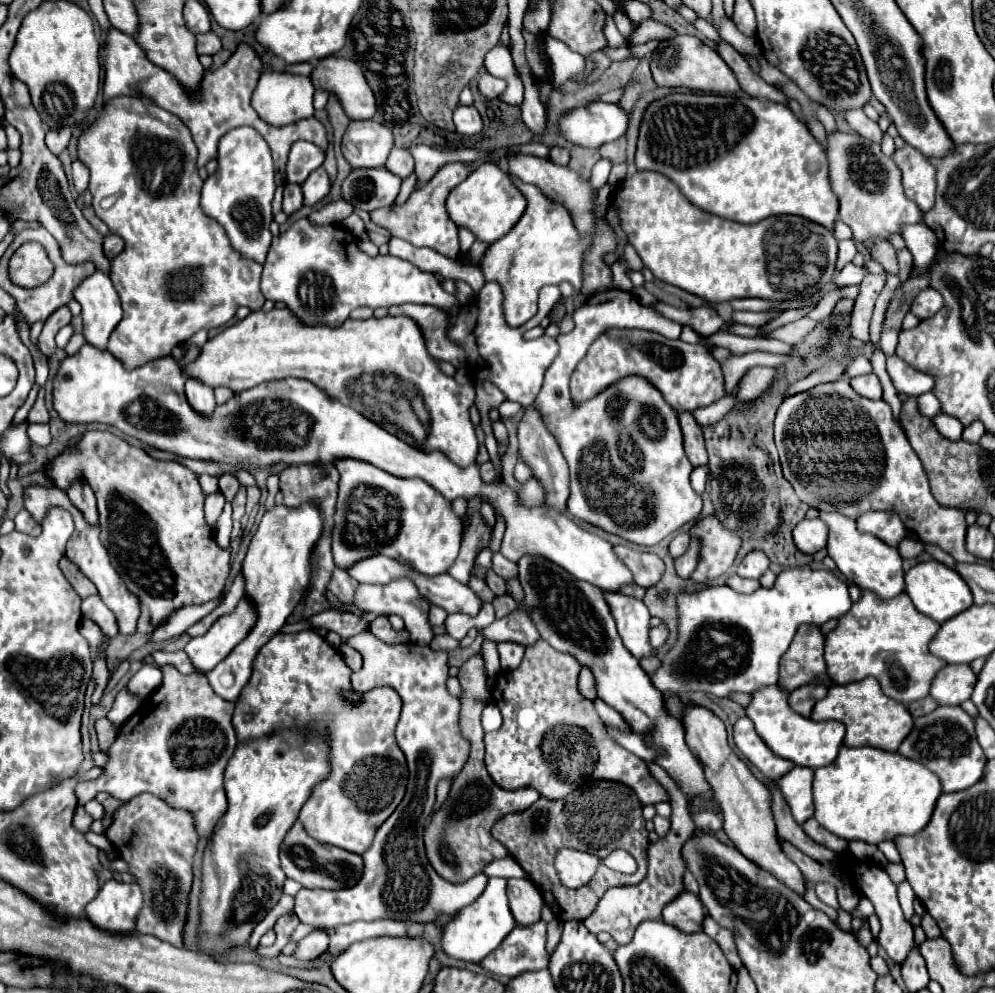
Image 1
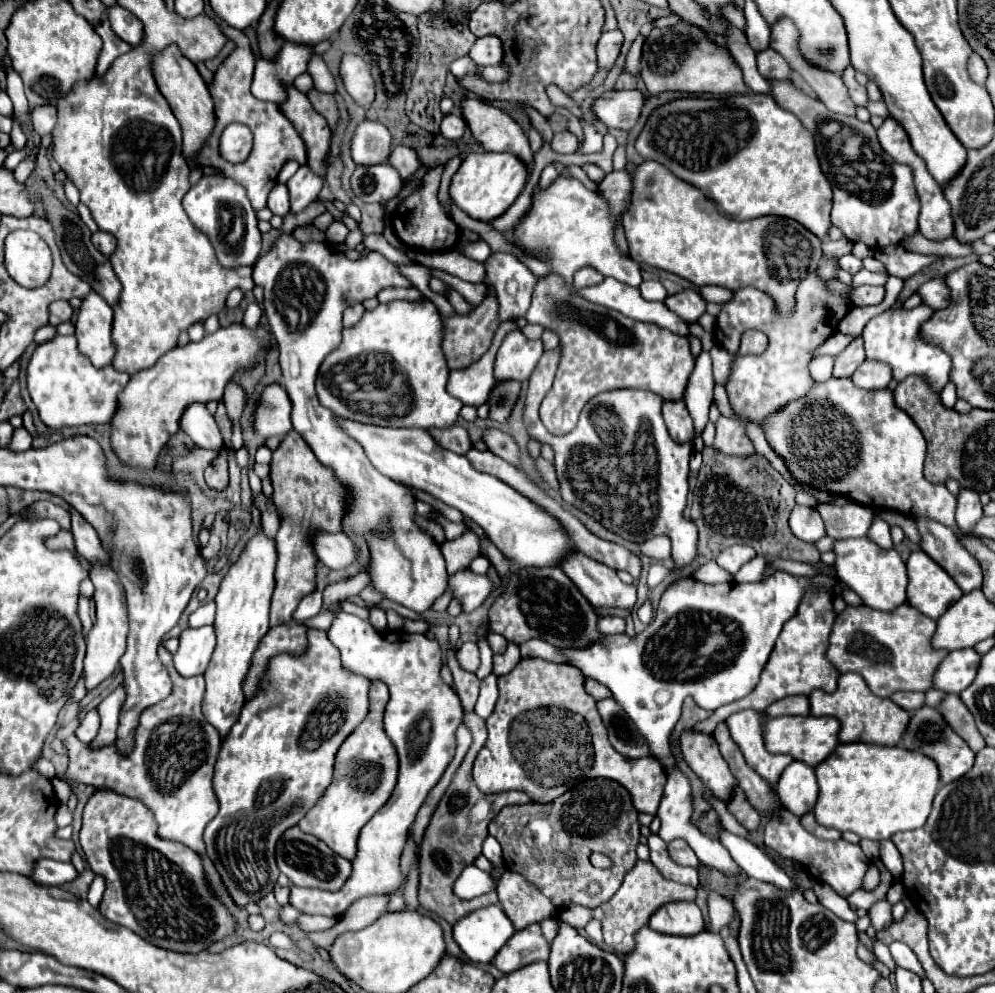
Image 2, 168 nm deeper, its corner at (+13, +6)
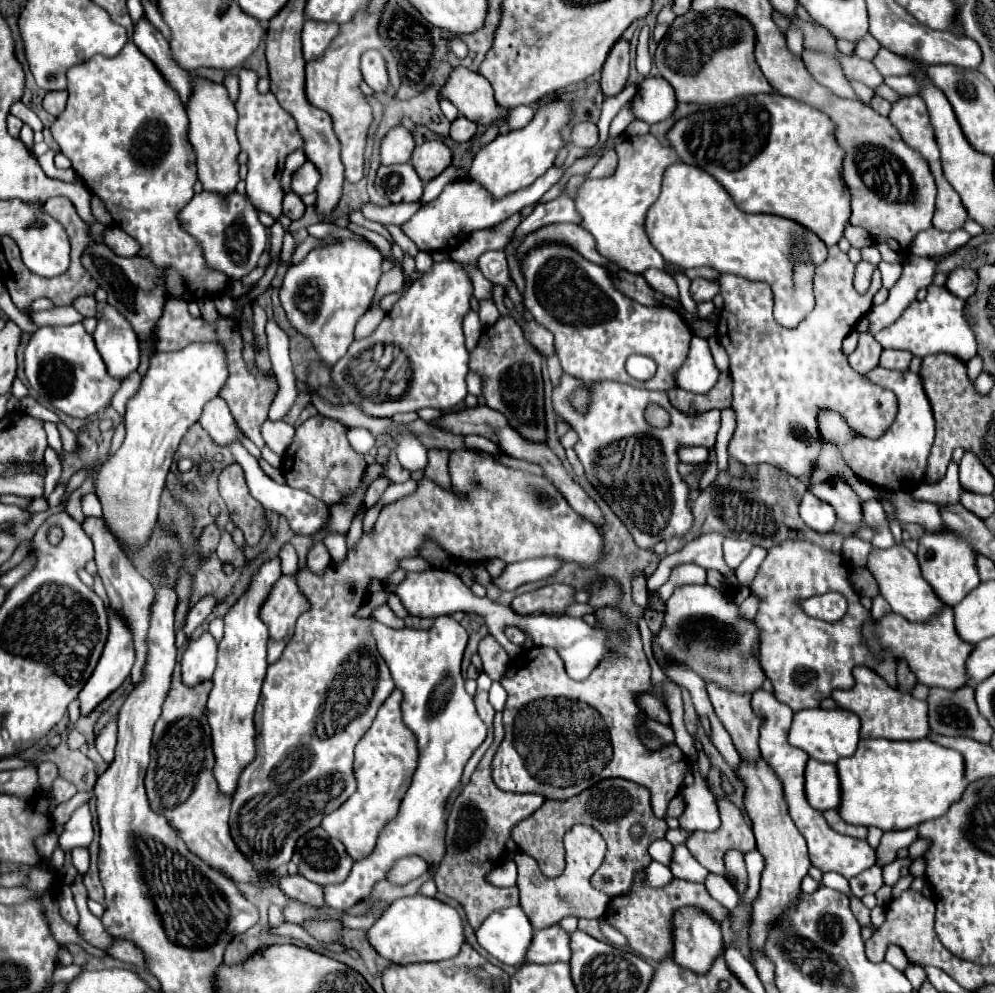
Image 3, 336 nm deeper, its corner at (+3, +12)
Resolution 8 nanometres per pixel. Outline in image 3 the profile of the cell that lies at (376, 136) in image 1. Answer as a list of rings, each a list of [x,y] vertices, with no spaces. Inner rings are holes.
[[[395,127],[385,135],[381,143],[381,163],[383,165],[409,163],[413,149],[415,149],[413,135],[405,127]]]

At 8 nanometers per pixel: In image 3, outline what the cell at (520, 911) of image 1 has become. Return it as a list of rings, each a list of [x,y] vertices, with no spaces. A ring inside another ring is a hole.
[[[573,825],[565,833],[563,843],[566,850],[566,866],[563,875],[557,879],[543,877],[537,861],[531,855],[527,855],[523,851],[519,851],[515,855],[515,865],[519,869],[517,887],[521,891],[521,909],[529,917],[535,931],[557,925],[563,917],[569,917],[569,915],[599,919],[611,901],[605,893],[593,889],[589,883],[589,877],[601,867],[601,863],[605,859],[605,851],[607,851],[605,839],[601,835],[597,835],[597,831],[589,825]]]

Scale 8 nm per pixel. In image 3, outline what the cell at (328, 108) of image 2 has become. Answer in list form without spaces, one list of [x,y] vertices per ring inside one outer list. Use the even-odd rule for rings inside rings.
[[[367,9],[357,11],[349,23],[343,23],[339,29],[339,35],[333,39],[333,45],[321,55],[321,59],[313,59],[313,63],[307,63],[305,67],[305,97],[307,101],[321,109],[327,111],[335,135],[341,141],[341,159],[345,165],[345,179],[347,181],[359,181],[363,177],[363,151],[367,143],[367,133],[373,123],[373,111],[365,95],[361,93],[359,85],[363,83],[361,69],[359,69],[359,57],[367,49],[383,49],[381,37],[377,35],[377,19],[381,19],[379,13],[367,13]]]

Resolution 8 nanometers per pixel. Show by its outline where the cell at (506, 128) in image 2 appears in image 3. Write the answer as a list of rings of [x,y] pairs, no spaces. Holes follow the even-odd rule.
[[[453,67],[439,91],[439,99],[451,101],[463,117],[479,125],[503,125],[503,117],[507,115],[507,109],[495,105],[489,81],[467,67]]]

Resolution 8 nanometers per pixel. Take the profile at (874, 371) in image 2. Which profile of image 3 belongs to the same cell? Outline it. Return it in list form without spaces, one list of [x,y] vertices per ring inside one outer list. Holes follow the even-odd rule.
[[[887,349],[887,351],[881,353],[881,367],[905,371],[905,369],[909,369],[911,359],[913,359],[913,355],[909,351],[903,351],[903,349]]]

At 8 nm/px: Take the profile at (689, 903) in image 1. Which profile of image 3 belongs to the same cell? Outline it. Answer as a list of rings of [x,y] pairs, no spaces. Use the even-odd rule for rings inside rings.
[[[685,907],[675,913],[673,937],[675,963],[697,973],[707,973],[725,947],[721,927],[697,907]]]

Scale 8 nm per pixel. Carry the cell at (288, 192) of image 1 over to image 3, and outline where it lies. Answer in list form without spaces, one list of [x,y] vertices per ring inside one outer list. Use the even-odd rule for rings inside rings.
[[[293,191],[287,193],[285,199],[283,199],[283,213],[285,213],[291,221],[301,219],[303,213],[305,213],[305,205],[303,205],[303,201],[301,201]]]

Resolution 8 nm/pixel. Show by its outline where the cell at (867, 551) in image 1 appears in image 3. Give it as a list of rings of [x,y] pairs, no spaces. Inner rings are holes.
[[[893,545],[883,551],[873,549],[869,555],[869,561],[867,561],[867,569],[873,573],[879,589],[881,589],[881,595],[891,605],[893,613],[905,617],[907,621],[929,623],[935,615],[939,615],[943,611],[945,603],[937,597],[933,587],[923,579],[917,557],[907,547]]]

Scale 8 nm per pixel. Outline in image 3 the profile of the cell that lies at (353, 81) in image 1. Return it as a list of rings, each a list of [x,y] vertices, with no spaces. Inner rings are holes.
[[[365,51],[361,57],[361,73],[365,83],[375,91],[381,93],[389,85],[389,75],[387,75],[387,65],[385,59],[379,51]]]

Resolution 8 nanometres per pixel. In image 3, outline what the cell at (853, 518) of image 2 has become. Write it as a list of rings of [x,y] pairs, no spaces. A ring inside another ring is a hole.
[[[815,483],[811,487],[807,487],[809,493],[813,493],[815,497],[819,497],[821,501],[829,503],[837,517],[845,523],[859,523],[861,521],[861,501],[859,497],[853,493],[853,489],[847,483]]]

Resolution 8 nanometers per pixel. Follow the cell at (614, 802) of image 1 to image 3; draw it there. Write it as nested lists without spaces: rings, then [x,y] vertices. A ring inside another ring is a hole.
[[[605,779],[593,785],[591,789],[583,791],[581,795],[573,797],[571,801],[547,801],[535,815],[523,819],[515,829],[513,829],[513,841],[519,845],[521,851],[529,853],[531,857],[537,859],[541,871],[547,877],[559,877],[565,869],[565,849],[563,849],[563,835],[567,827],[575,823],[587,823],[595,827],[607,841],[609,851],[607,857],[601,865],[599,871],[591,877],[591,885],[609,897],[621,895],[627,891],[633,883],[633,875],[637,871],[643,871],[651,863],[651,855],[647,853],[647,847],[655,839],[663,839],[669,825],[663,819],[657,819],[651,809],[651,793],[633,781],[625,779]],[[635,823],[645,825],[645,837],[641,841],[635,841],[629,835],[629,829]]]

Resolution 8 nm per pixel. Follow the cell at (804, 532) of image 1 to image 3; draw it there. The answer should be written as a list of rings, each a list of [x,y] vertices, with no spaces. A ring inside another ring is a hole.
[[[805,493],[801,499],[801,507],[799,507],[801,519],[815,531],[819,533],[829,533],[833,531],[835,525],[835,511],[833,507],[829,507],[829,503],[817,499],[811,493]]]

